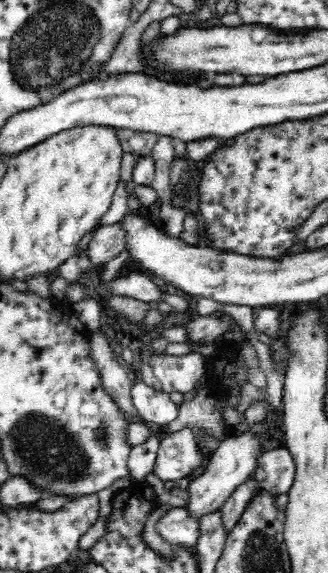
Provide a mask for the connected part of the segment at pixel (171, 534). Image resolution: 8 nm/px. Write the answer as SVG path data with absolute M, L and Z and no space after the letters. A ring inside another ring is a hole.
M172 507L154 526L162 538L173 546L190 547L200 536L198 519L186 515L184 507Z

